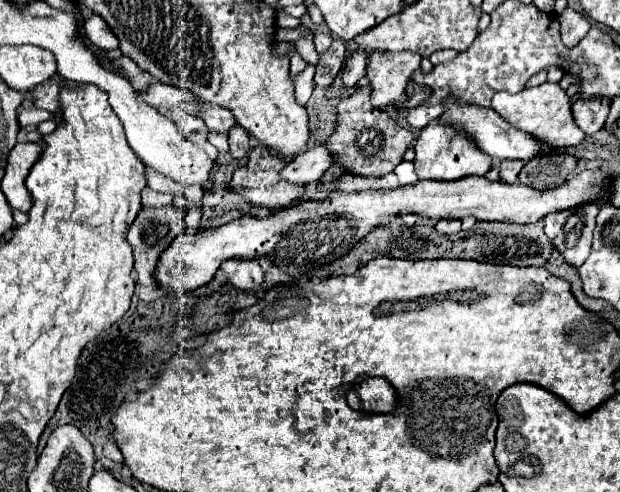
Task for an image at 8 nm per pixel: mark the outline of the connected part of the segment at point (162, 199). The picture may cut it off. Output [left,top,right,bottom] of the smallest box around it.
[141,187,173,207]

